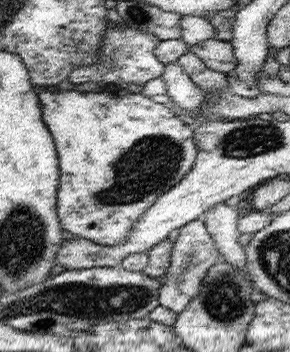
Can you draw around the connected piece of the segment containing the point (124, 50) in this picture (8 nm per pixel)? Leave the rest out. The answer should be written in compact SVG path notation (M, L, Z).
M108 22L99 52L99 59L91 65L78 67L69 74L68 80L74 84L84 82L105 82L108 87L125 89L128 84L145 85L149 80L163 76L165 67L154 54L160 39L152 33L142 32L128 24L117 25Z

